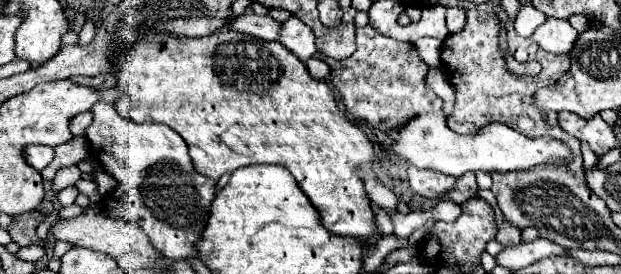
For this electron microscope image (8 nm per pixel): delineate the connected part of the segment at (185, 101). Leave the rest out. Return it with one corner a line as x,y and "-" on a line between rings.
222,29
220,33
212,33
208,37
196,37
196,39
186,39
186,37
176,37
176,35
166,35
166,33
138,35
136,43
132,47
128,47
120,57
116,57
114,75
118,79
116,85
124,91
124,97
116,105
118,113
132,119
132,121
138,121
138,123
156,121
156,123
164,123
164,125
176,129
178,135
188,143
190,157
192,157
192,163
194,163
198,173
218,181
224,173
232,173
238,167
246,167
246,165
254,165
254,163
274,163
274,165
282,165
282,167
286,165
286,169
296,177
300,189
306,193
306,197
316,207
316,211
320,215
320,223
330,233
336,233
336,235
342,235
342,237
354,237
354,239
362,241
364,245
370,245
370,239
380,239
378,227
374,223
374,213
372,213
372,207
370,207
370,199
364,191
364,181
356,175
358,167
378,159
378,155
374,151
374,143
366,137
366,133
360,127
356,127
350,119
346,119
346,115
344,115
344,111
340,111
340,107
336,103
336,97
334,97
332,89
328,87
328,83
310,77
304,63
296,55
292,55
292,51
288,51
284,45
280,45
278,41
268,43
264,39
256,39
252,35
244,35
244,33
236,33
236,31
228,31
228,29

